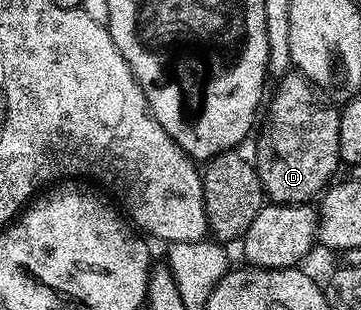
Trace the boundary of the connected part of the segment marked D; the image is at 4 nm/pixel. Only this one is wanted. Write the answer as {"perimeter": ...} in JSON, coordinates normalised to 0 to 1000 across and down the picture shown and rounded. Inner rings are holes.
{"perimeter":[[[792,235],[776,265],[745,342],[745,410],[726,426],[723,461],[712,471],[712,561],[748,655],[856,658],[925,584],[922,558],[947,532],[939,490],[945,355],[903,323],[837,239]]]}

